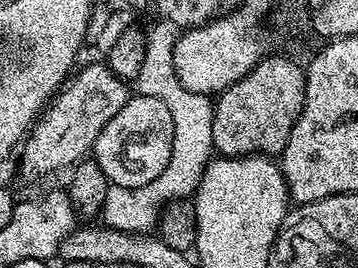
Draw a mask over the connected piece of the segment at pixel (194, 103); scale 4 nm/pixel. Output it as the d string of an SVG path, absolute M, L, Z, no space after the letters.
M158 24L160 25L145 30L144 63L140 63L136 84L137 92L141 96L160 99L160 103L164 103L164 107L168 107L168 112L172 115L174 134L170 158L164 171L155 173L151 181L134 186L111 184L100 214L101 220L109 228L119 229L131 235L149 234L157 226L162 210L169 201L181 201L197 193L206 166L215 156L212 143L214 101L196 91L188 91L188 87L180 83L174 62L175 30L169 24Z

